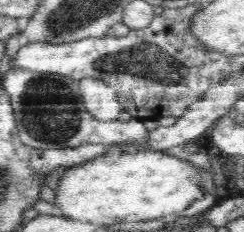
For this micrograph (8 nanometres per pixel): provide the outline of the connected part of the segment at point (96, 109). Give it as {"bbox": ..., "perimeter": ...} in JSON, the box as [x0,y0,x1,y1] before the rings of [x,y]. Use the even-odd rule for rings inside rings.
{"bbox":[78,77,123,120],"perimeter":[[[83,77],[78,81],[79,92],[85,107],[97,118],[103,120],[119,119],[123,110],[115,91],[99,79]]]}

